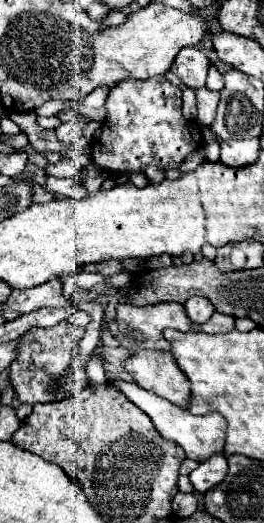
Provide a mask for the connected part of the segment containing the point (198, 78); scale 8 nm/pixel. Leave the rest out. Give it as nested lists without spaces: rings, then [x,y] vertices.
[[[185,47],[177,53],[171,65],[171,73],[175,73],[189,89],[197,89],[197,87],[205,87],[207,67],[209,67],[209,59],[205,57],[203,51],[195,47]]]

